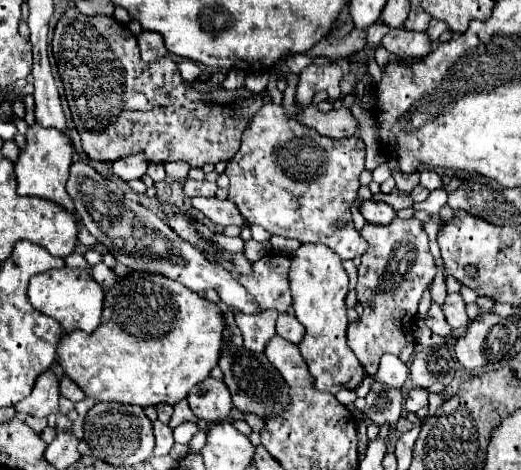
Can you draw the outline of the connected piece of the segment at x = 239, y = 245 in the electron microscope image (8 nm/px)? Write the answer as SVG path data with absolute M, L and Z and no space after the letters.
M213 235L211 241L215 243L217 249L229 251L229 253L243 253L245 241L241 237L225 237L225 235Z

